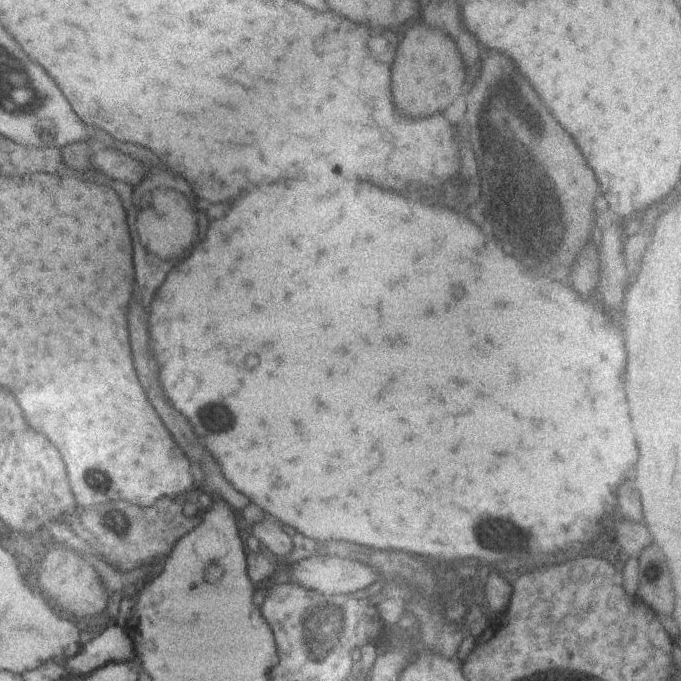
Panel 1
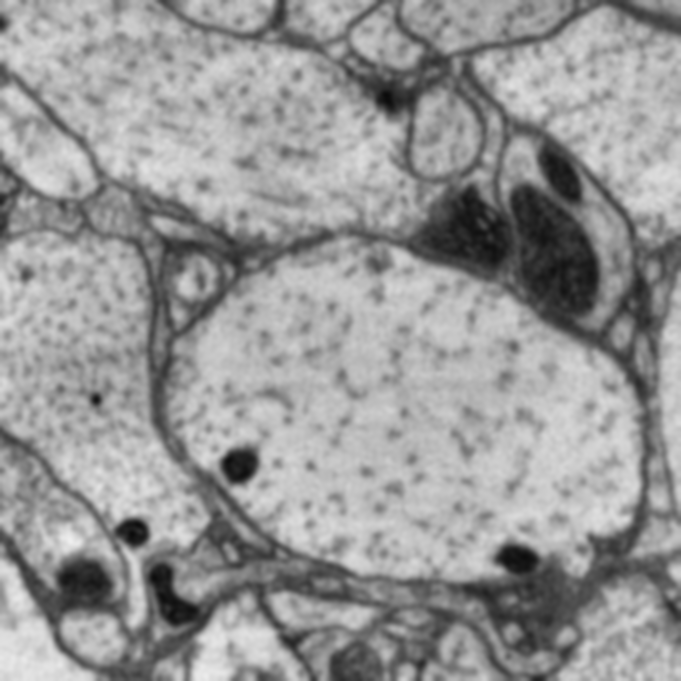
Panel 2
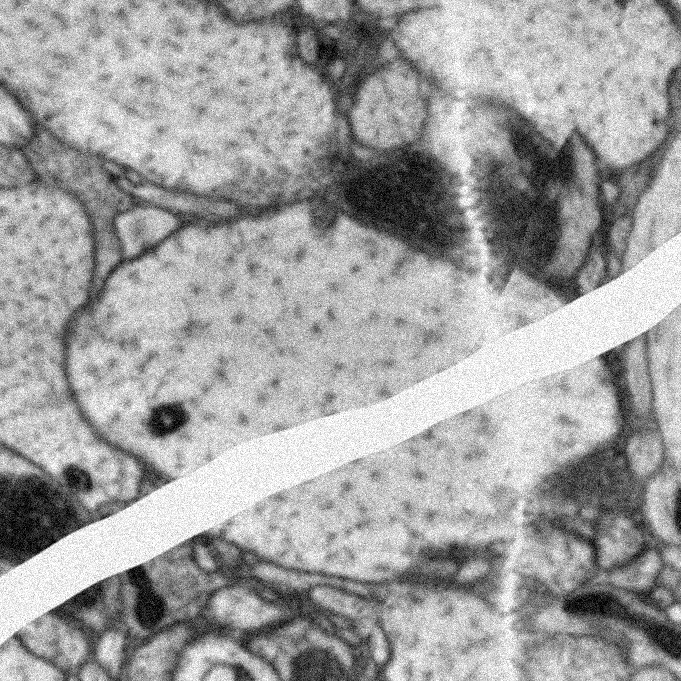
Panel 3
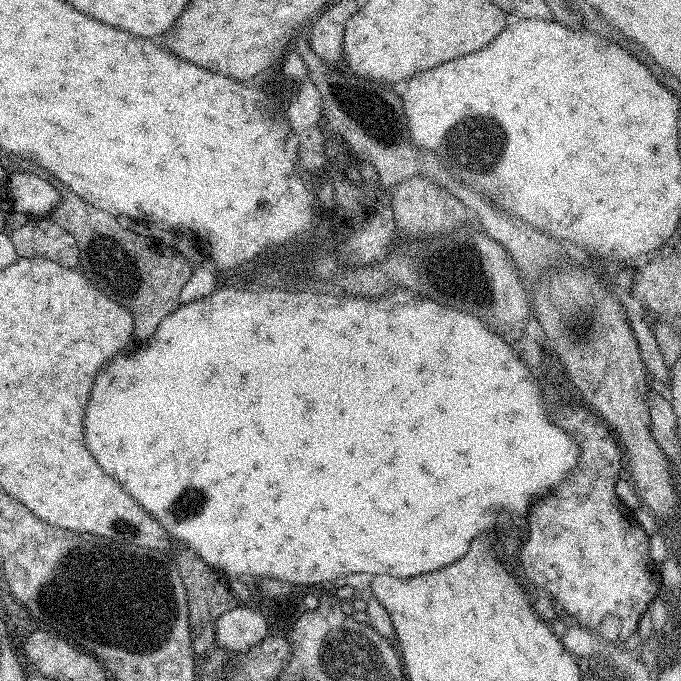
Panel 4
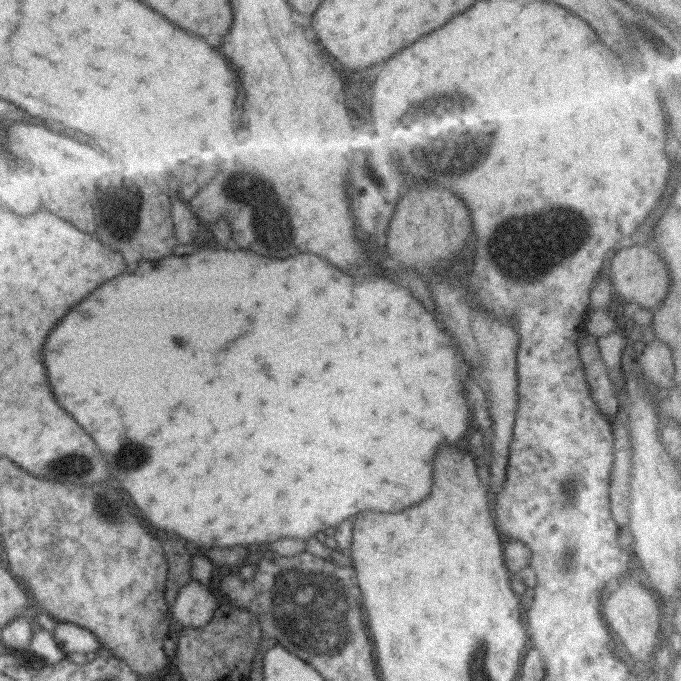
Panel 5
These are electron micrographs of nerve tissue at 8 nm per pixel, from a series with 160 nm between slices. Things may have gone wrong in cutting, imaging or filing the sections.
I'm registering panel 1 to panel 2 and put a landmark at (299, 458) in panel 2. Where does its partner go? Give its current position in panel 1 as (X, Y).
(263, 414)

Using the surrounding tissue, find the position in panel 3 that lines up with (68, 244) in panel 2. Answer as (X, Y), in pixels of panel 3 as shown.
(19, 193)

